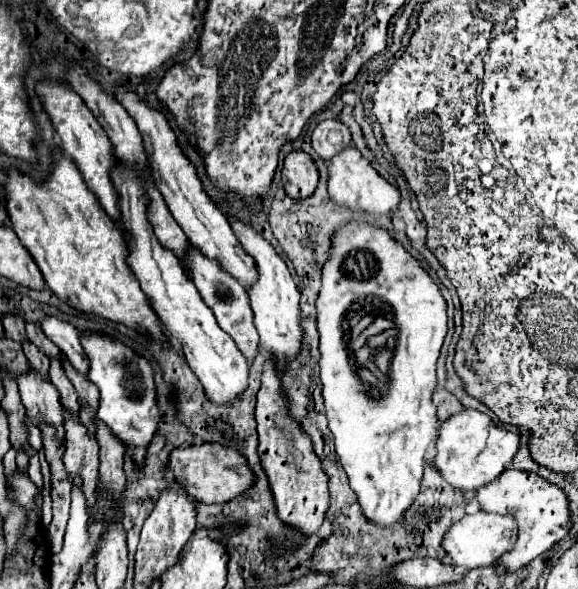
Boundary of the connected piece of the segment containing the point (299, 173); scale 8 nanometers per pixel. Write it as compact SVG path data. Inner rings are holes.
M290 152L284 160L280 186L290 198L308 198L318 186L318 170L312 158L304 152Z

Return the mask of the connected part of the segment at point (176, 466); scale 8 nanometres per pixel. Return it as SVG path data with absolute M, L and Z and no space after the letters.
M194 444L188 448L174 448L168 456L168 468L174 470L176 482L192 494L194 500L204 504L222 504L246 490L250 482L254 480L250 468L246 466L246 460L232 448L226 448L222 444Z

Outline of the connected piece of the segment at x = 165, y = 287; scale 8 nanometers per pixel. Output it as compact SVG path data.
M120 162L112 170L112 180L120 194L120 220L126 226L126 238L130 248L130 268L136 274L144 294L150 298L154 312L164 324L166 332L182 342L188 366L194 370L204 386L206 398L218 404L234 404L248 386L248 364L234 340L218 328L212 310L202 302L196 286L182 274L182 266L176 256L162 248L154 236L154 230L146 218L146 196L142 194L142 182Z

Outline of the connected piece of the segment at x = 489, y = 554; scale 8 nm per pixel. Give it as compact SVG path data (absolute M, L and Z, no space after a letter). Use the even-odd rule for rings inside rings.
M478 510L476 514L466 514L448 528L448 532L442 538L442 548L452 558L452 564L458 570L472 570L480 566L494 566L496 560L514 546L514 540L516 540L516 522L510 516Z

